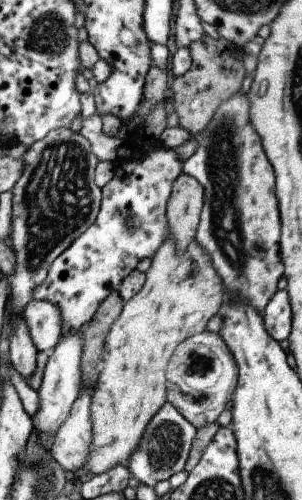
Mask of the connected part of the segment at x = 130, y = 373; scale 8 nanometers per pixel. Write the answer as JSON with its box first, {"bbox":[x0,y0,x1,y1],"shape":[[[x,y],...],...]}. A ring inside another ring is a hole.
{"bbox":[86,237,224,476],"shape":[[[167,237],[164,244],[149,259],[150,266],[145,272],[142,288],[123,304],[122,312],[106,333],[104,364],[99,381],[92,392],[93,441],[86,466],[86,469],[95,476],[100,476],[115,464],[125,466],[146,428],[146,423],[166,402],[165,373],[176,345],[204,331],[206,322],[218,312],[222,304],[224,288],[221,278],[216,274],[210,256],[195,240],[190,241],[190,244],[179,253],[174,239]]]}

